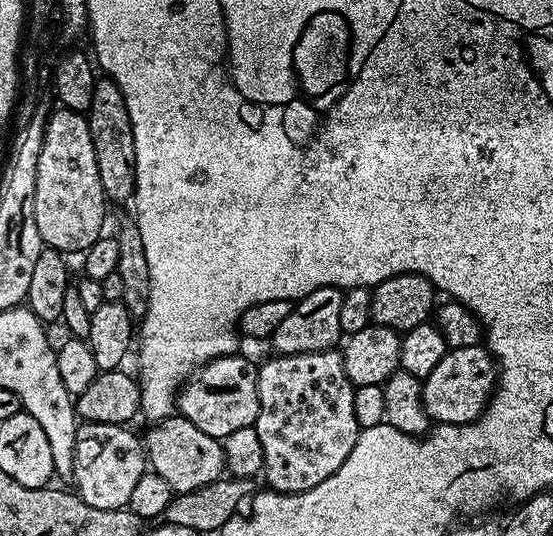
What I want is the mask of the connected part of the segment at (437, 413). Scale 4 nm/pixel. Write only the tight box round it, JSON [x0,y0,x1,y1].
[421,345,499,424]

